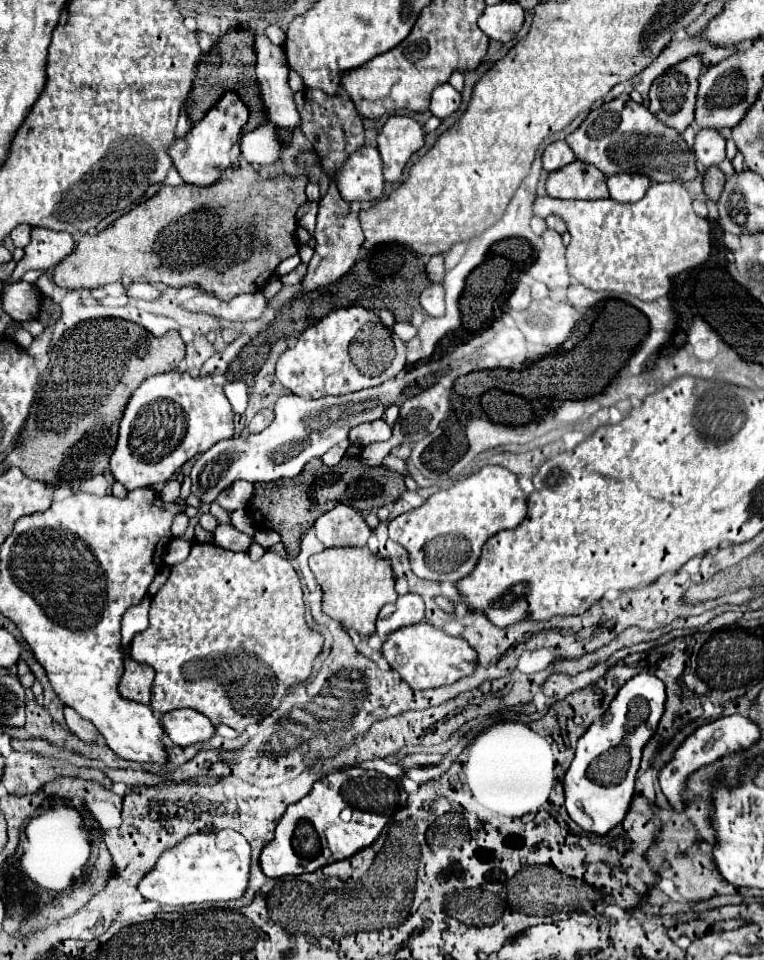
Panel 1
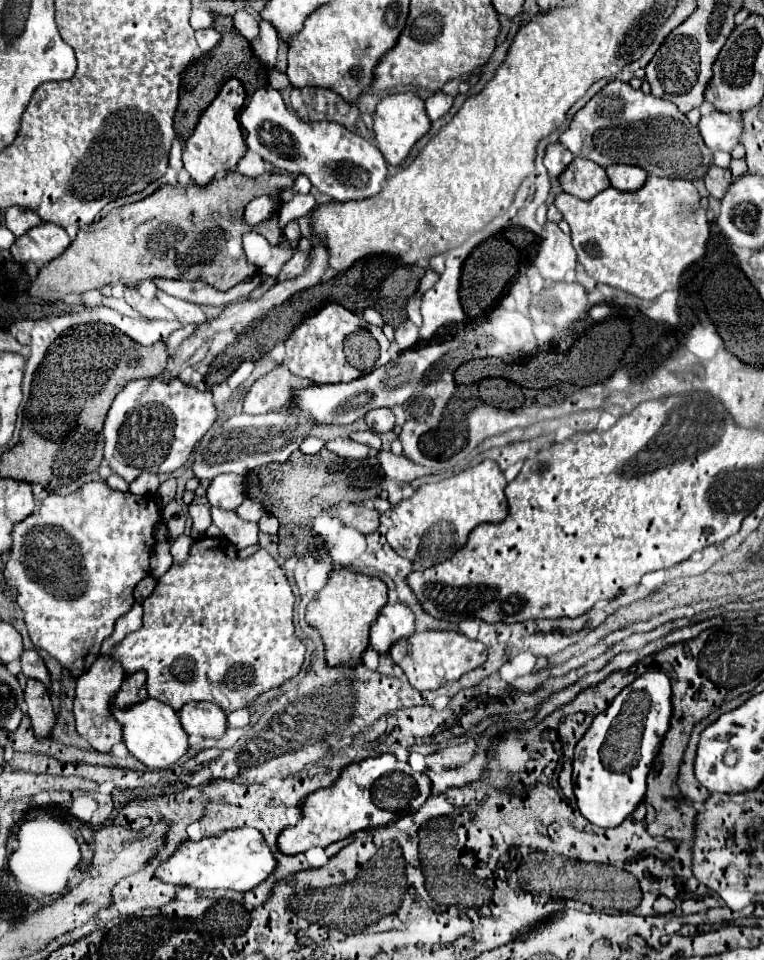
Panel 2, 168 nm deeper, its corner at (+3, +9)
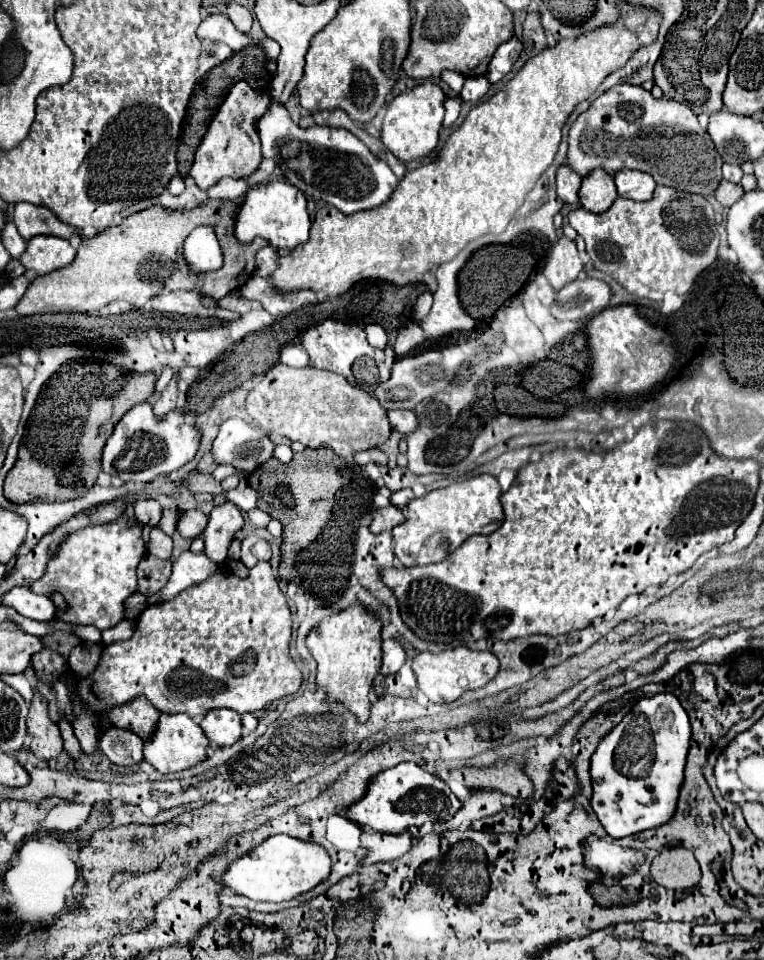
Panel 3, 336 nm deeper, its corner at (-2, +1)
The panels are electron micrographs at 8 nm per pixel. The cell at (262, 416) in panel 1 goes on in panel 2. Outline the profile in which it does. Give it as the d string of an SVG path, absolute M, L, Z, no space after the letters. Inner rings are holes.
M278 366L270 374L256 380L252 384L252 388L246 392L244 412L246 414L264 414L268 410L282 406L282 402L284 402L282 388L288 388L288 404L290 404L292 390L302 388L302 386L310 386L310 384L314 384L314 382L306 382L302 378L298 380L284 366Z

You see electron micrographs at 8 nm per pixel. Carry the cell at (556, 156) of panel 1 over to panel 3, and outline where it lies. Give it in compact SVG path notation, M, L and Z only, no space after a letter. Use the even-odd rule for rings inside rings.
M563 164L557 170L557 194L567 206L577 206L579 204L579 196L577 196L579 186L581 186L579 174L575 174L571 168L567 168Z

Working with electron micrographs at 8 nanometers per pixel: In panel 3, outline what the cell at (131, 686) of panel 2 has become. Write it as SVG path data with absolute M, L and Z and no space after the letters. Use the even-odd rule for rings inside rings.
M135 698L127 702L127 706L113 708L111 712L107 712L107 716L113 722L113 726L131 730L143 742L147 742L151 740L161 714L147 702L147 698Z

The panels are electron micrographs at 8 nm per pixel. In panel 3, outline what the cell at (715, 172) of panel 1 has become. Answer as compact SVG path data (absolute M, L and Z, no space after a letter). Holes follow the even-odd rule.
M723 180L723 182L719 184L719 188L715 190L715 200L717 200L721 206L729 208L729 206L733 206L743 194L745 194L745 192L743 192L741 184L733 184L733 182Z

